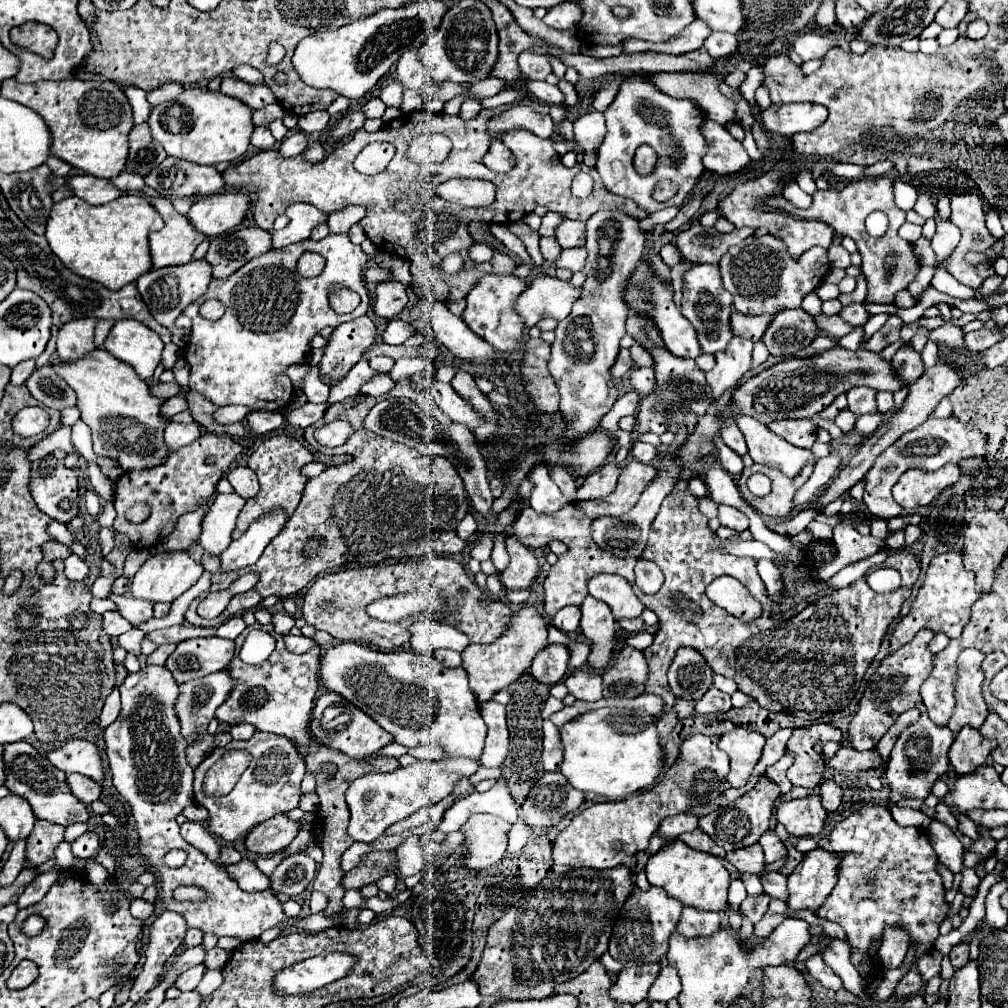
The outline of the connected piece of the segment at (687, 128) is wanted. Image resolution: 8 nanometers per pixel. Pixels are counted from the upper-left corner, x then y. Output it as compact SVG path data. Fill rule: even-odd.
M632 74L628 78L624 76L618 96L614 104L604 112L604 116L608 132L598 148L598 162L596 162L596 170L602 178L604 188L612 194L632 198L638 204L638 208L646 210L648 214L658 212L666 206L682 206L706 172L702 156L706 154L708 144L700 132L700 126L704 122L704 112L698 106L694 106L688 98L670 98L668 94L660 92L646 76ZM642 144L652 146L658 154L656 168L646 178L642 178L636 172L632 162L636 148ZM664 178L678 182L680 192L668 202L656 202L652 198L652 190L656 182Z

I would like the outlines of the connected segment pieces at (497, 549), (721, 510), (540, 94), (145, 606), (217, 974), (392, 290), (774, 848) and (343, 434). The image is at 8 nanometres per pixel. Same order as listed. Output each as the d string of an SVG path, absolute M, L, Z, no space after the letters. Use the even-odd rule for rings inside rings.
M496 530L494 534L494 550L492 550L492 562L496 566L498 572L502 572L508 566L508 554L506 554L506 546L504 546L504 536Z
M718 506L718 520L722 526L732 528L736 532L748 530L748 518L740 510L730 508L730 506Z
M528 82L524 86L534 98L538 98L544 104L562 104L564 102L564 94L560 92L558 86L550 86L546 82Z
M112 594L110 598L118 604L118 612L134 626L152 618L152 608L154 608L152 602L134 596L116 596L116 594Z
M208 970L208 972L204 974L204 978L200 980L200 986L196 988L196 992L198 992L202 998L206 998L206 996L210 996L216 988L220 988L220 984L222 984L222 972L220 972L220 970Z
M390 280L390 282L382 282L376 286L376 302L374 302L374 314L384 318L384 320L392 320L394 316L398 316L404 306L408 302L408 292L406 286Z
M766 832L760 840L760 846L764 848L764 856L766 856L766 864L772 864L776 860L784 860L788 854L786 854L786 848L784 844L780 842L780 838L776 836L776 832Z
M334 420L330 424L324 424L322 428L318 428L314 432L314 438L322 444L322 446L342 446L356 430L350 426L350 422L342 422L342 420Z

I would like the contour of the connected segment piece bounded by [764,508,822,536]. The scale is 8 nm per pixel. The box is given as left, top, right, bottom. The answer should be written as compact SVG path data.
M800 510L796 516L788 518L788 520L782 520L782 522L776 522L774 518L766 518L766 526L776 532L776 534L782 534L782 536L794 536L798 532L802 532L816 516L820 516L822 512L812 512L812 510Z

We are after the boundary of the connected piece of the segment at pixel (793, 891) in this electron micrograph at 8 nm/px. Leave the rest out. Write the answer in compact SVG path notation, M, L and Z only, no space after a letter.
M814 848L804 854L804 860L788 876L788 906L792 910L812 910L828 898L838 880L842 854Z

